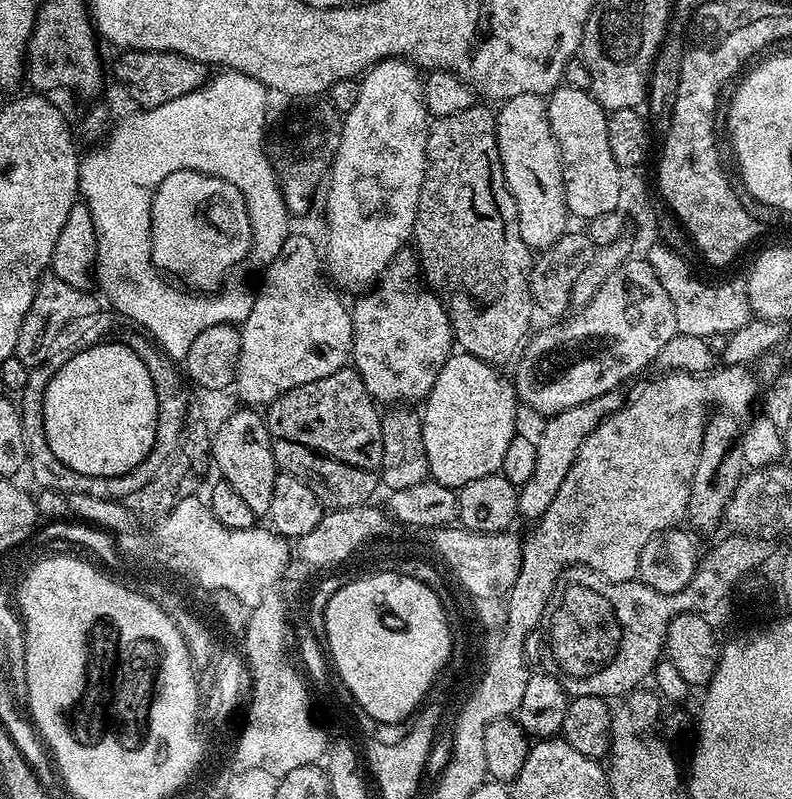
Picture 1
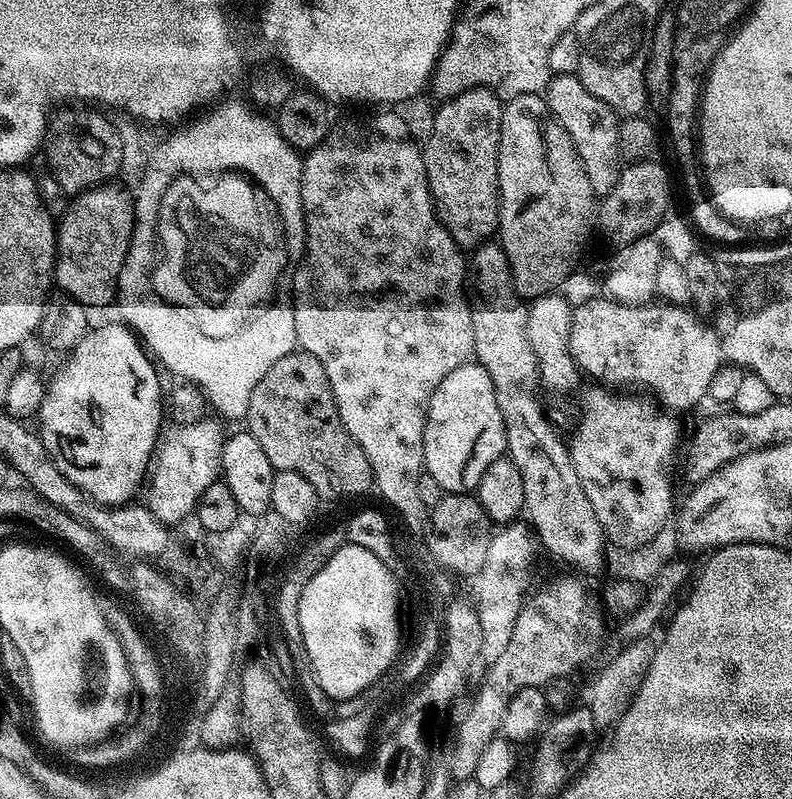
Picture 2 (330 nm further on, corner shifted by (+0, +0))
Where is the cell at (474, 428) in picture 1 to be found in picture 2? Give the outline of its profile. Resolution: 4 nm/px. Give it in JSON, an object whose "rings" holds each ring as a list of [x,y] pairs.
{"rings":[[[469,362],[450,370],[428,403],[428,417],[424,427],[424,471],[434,478],[445,493],[471,493],[478,486],[486,466],[505,455],[508,443],[502,422],[502,410],[498,410],[498,398],[494,398],[494,382],[482,365]]]}

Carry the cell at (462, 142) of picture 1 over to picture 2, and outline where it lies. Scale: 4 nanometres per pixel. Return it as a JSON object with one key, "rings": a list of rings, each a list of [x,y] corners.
{"rings":[[[471,88],[462,94],[458,94],[453,100],[443,101],[439,107],[436,117],[432,120],[432,133],[429,134],[428,141],[423,141],[422,144],[424,165],[428,171],[428,189],[432,195],[432,204],[436,207],[436,217],[450,234],[452,241],[461,250],[475,250],[481,244],[491,241],[497,235],[500,226],[500,183],[498,182],[498,150],[496,147],[500,144],[500,123],[504,113],[502,100],[501,97],[497,96],[495,92],[491,92],[488,88]]]}

